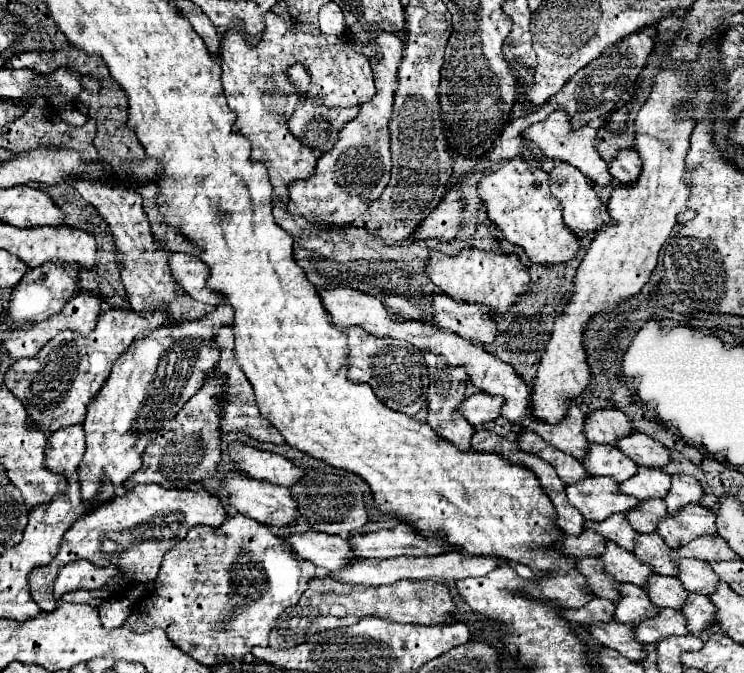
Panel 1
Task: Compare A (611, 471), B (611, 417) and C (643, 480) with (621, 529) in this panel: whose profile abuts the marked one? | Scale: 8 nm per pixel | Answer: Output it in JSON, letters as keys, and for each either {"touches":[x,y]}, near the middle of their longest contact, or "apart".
{"A":"apart","B":"apart","C":"apart"}

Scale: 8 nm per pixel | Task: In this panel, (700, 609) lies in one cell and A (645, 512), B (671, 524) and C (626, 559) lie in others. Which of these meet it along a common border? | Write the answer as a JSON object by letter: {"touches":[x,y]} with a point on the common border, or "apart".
{"A":"apart","B":"apart","C":"apart"}

